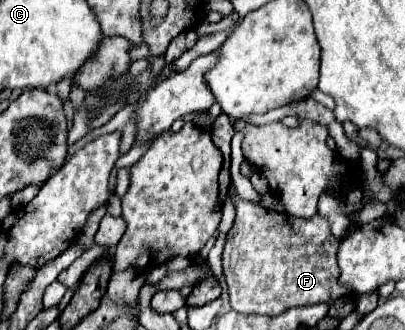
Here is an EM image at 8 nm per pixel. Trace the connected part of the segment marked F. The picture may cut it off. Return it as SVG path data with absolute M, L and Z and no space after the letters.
M233 194L237 216L225 242L223 272L229 286L231 308L239 314L283 314L293 306L329 302L353 294L349 286L339 284L337 248L341 244L329 230L323 216L307 220L279 216L259 208Z

